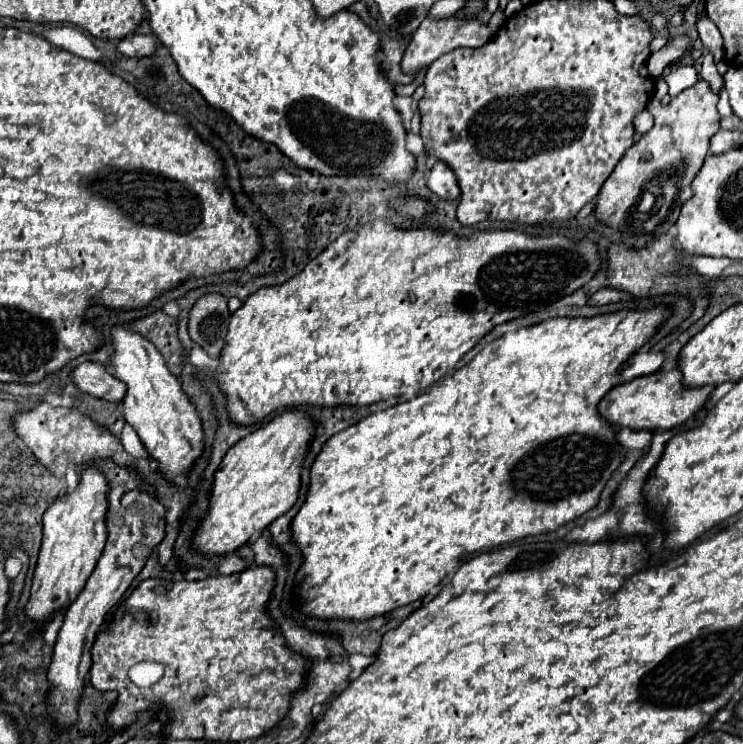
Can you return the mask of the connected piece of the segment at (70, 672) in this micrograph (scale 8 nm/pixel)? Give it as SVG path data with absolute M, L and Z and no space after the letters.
M147 489L127 491L121 497L121 507L107 517L107 531L107 545L95 571L89 575L83 591L65 613L65 623L59 631L53 651L53 663L49 667L49 681L53 683L53 691L47 701L57 713L55 719L57 723L61 723L61 727L77 719L77 699L83 693L83 681L91 667L91 647L105 615L123 597L153 549L165 537L165 507Z

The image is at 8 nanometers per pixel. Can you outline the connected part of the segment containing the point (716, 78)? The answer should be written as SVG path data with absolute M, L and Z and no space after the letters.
M707 53L703 55L703 65L701 65L701 73L699 73L717 93L721 91L721 87L724 85L723 77L717 73L717 67L715 67L715 61L713 61L713 55Z

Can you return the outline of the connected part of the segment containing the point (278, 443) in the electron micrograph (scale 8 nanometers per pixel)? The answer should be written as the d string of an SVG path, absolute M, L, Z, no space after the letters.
M283 411L267 425L235 443L215 473L211 507L193 539L193 547L209 555L237 551L277 517L285 515L299 497L301 465L315 433L317 421L305 411Z

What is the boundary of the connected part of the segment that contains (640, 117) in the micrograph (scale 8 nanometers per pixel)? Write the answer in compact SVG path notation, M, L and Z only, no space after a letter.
M643 109L641 113L637 113L635 115L635 119L633 119L633 127L635 127L635 133L647 133L651 127L653 127L653 117L651 117L651 113L647 111L647 109Z

